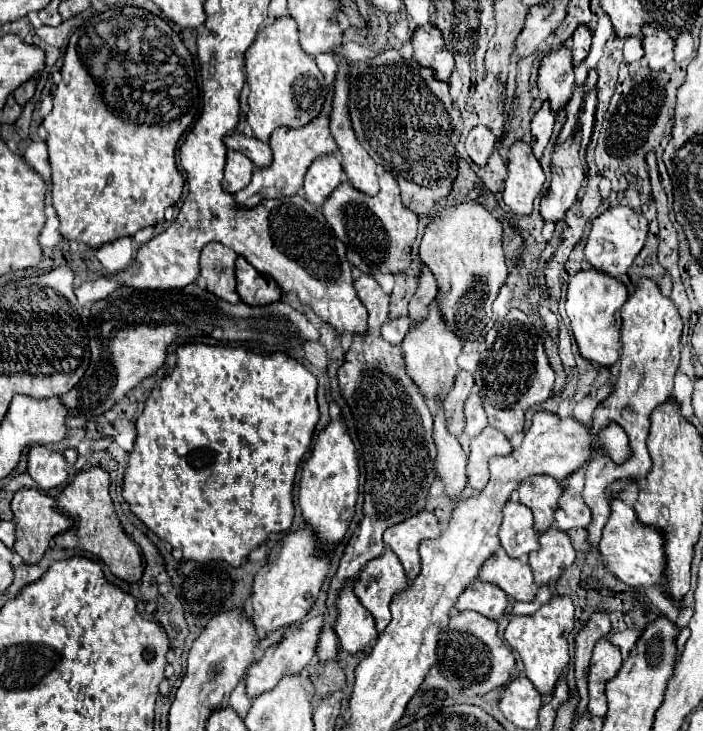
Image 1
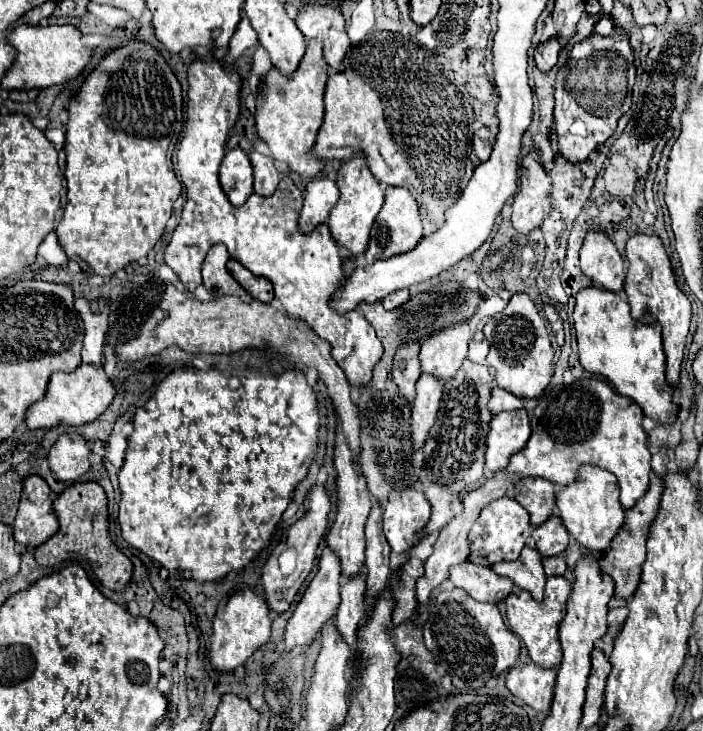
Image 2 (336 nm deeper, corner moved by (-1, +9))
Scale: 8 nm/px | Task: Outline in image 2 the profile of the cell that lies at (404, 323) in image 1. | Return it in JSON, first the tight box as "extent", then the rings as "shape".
{"extent":[382,290,410,310],"shape":[[[396,290],[396,292],[388,294],[388,296],[382,300],[382,306],[384,306],[386,310],[392,310],[392,308],[398,308],[398,306],[402,306],[402,304],[404,304],[408,298],[410,298],[408,290]]]}

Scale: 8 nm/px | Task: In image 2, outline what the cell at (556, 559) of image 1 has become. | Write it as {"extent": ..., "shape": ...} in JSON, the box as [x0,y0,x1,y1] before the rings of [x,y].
{"extent":[530,516,568,556],"shape":[[[550,516],[532,532],[530,542],[542,556],[560,556],[568,548],[568,532],[558,516]]]}

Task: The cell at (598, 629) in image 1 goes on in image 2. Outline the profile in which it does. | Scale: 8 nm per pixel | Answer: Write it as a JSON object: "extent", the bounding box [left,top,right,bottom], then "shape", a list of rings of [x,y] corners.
{"extent":[600,472,664,598],"shape":[[[652,472],[652,478],[650,478],[650,488],[646,492],[646,496],[642,500],[636,502],[634,508],[626,510],[626,522],[620,530],[620,534],[616,534],[616,538],[612,540],[612,550],[608,550],[608,554],[604,554],[600,558],[600,568],[614,578],[616,582],[616,596],[622,596],[622,598],[630,598],[634,594],[634,590],[638,588],[640,584],[640,574],[642,574],[642,564],[644,564],[644,558],[646,558],[646,538],[648,538],[648,528],[652,524],[652,518],[656,518],[656,510],[658,510],[658,502],[660,502],[660,496],[662,496],[662,490],[664,484],[662,484],[662,478],[658,474]]]}

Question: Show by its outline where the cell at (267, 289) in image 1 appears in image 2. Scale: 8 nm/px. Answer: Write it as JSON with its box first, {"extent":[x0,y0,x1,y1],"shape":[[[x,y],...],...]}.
{"extent":[228,260,274,304],"shape":[[[228,260],[228,272],[236,278],[236,282],[250,292],[250,296],[254,300],[260,300],[264,304],[270,304],[274,298],[274,288],[272,282],[268,278],[262,276],[254,276],[250,270],[246,270],[238,260]]]}

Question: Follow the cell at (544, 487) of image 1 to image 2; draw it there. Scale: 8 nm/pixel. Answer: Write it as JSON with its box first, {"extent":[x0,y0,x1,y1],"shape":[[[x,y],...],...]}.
{"extent":[516,478,556,526],"shape":[[[524,478],[522,482],[516,484],[516,500],[528,510],[530,514],[530,524],[538,526],[546,522],[556,506],[556,496],[554,496],[554,484],[544,480],[544,478]]]}

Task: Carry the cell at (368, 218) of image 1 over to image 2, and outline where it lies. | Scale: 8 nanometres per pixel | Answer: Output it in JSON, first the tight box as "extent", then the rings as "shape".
{"extent":[364,188,422,264],"shape":[[[386,188],[386,202],[378,214],[378,220],[372,228],[368,250],[364,252],[366,264],[372,264],[380,258],[390,258],[396,254],[404,254],[412,250],[422,240],[422,222],[420,222],[420,206],[412,200],[412,194],[404,188]]]}

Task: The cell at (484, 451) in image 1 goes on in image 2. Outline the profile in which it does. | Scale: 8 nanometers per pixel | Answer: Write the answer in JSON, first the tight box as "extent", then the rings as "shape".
{"extent":[486,410,532,472],"shape":[[[526,410],[496,414],[486,438],[486,468],[490,472],[506,468],[510,458],[526,446],[530,432],[532,428]]]}

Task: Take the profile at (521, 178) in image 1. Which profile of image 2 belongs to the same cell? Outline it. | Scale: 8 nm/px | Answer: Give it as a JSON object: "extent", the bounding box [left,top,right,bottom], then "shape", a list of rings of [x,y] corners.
{"extent":[512,154,552,234],"shape":[[[526,154],[520,168],[520,192],[512,202],[512,226],[520,234],[528,234],[538,228],[542,220],[552,212],[550,190],[550,176],[544,172],[542,164],[538,164],[536,154]]]}

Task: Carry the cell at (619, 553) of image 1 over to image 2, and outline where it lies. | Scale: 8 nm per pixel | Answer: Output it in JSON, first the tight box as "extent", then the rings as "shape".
{"extent":[556,466,624,552],"shape":[[[582,466],[578,470],[578,478],[558,490],[556,506],[568,534],[574,536],[578,544],[590,552],[608,552],[612,538],[624,524],[624,508],[620,504],[618,482],[608,470],[596,466]]]}

